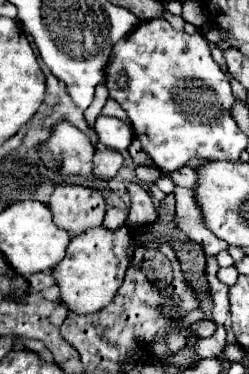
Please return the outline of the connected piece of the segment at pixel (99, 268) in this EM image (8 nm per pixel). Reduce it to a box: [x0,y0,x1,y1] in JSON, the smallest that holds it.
[52,226,130,314]

